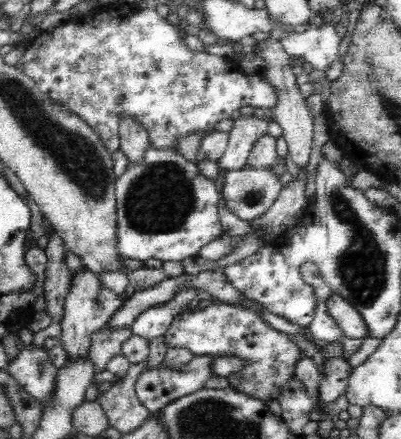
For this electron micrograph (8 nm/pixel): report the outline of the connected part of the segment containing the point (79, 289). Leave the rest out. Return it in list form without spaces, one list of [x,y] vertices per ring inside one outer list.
[[[87,268],[72,273],[72,286],[68,290],[68,296],[66,296],[63,318],[59,327],[59,342],[68,352],[68,363],[72,360],[84,360],[86,356],[89,356],[92,334],[107,324],[107,320],[123,307],[122,303],[123,298],[104,288],[99,283],[97,275]]]

